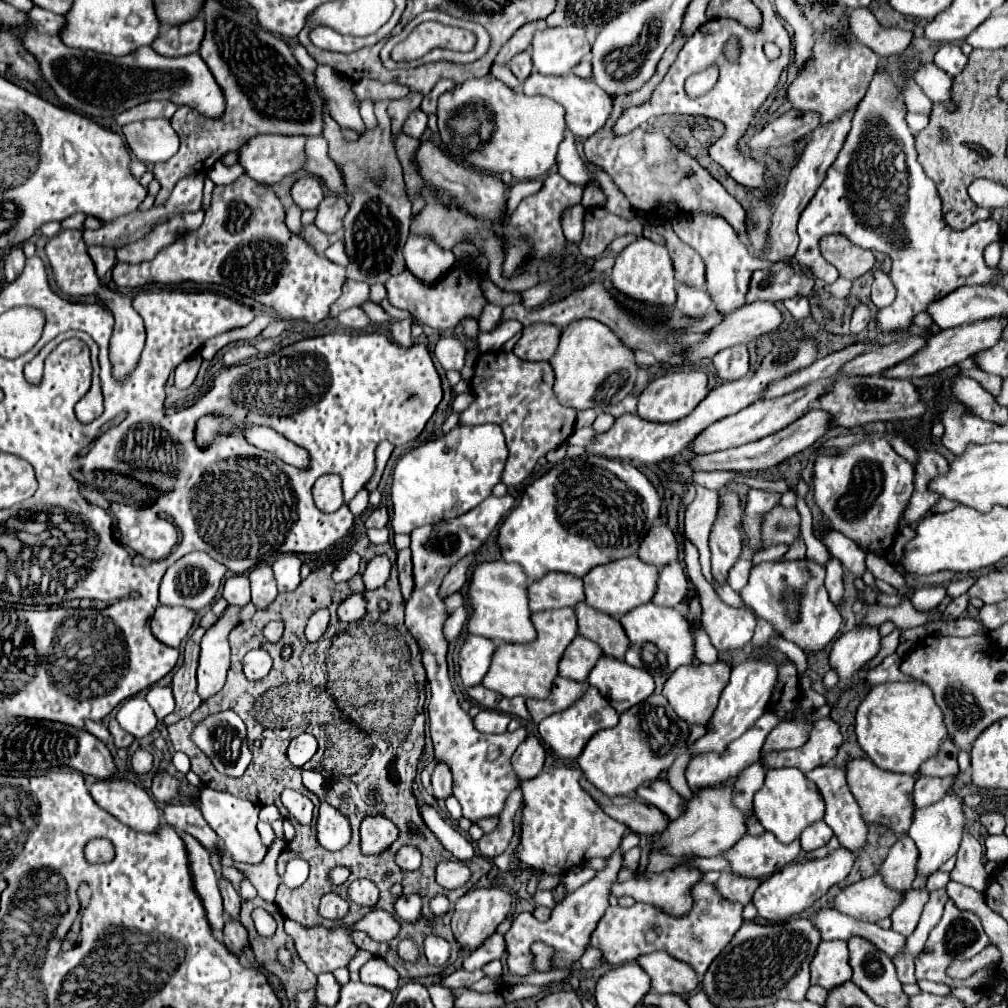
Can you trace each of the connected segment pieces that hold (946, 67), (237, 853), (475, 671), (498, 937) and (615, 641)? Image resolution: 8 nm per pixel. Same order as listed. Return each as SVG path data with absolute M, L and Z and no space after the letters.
M954 42L942 44L940 50L938 50L936 56L934 56L934 64L936 64L938 68L942 68L948 76L960 74L960 72L964 70L964 66L966 66L966 60L968 60L968 58L962 54L960 46L954 44Z
M202 788L200 790L200 800L202 800L202 814L204 814L206 822L218 834L218 838L222 838L226 852L232 854L232 858L236 862L256 864L266 856L266 846L260 842L260 836L256 832L260 806L256 806L248 800L236 798L228 792L218 792L218 790L212 790L212 788Z
M468 636L460 650L460 676L466 688L482 684L486 676L496 644L482 636Z
M492 934L488 940L484 940L484 944L480 944L480 948L474 948L462 962L464 970L478 970L484 964L500 958L506 950L506 942L502 934Z
M586 602L576 606L576 616L580 636L596 642L606 656L624 660L624 652L628 650L628 636L616 618L596 612Z

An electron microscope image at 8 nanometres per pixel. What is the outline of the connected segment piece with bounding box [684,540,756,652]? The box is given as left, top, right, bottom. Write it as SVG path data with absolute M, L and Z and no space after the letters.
M686 540L686 548L684 548L684 562L686 562L686 568L688 568L688 576L692 580L692 584L696 586L698 590L698 598L700 598L700 604L702 604L702 624L704 624L704 630L706 634L710 636L714 648L718 652L726 652L726 650L734 650L734 648L742 648L750 642L752 634L754 634L754 628L756 628L756 616L750 608L732 608L728 604L724 604L716 592L712 590L712 586L706 582L706 578L700 574L700 562L698 562L698 550L692 546L690 540Z

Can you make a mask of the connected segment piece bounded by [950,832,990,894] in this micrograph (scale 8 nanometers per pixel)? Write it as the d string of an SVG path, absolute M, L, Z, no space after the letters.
M964 832L964 838L962 838L962 844L960 844L960 850L956 854L956 866L954 870L950 872L950 880L954 882L960 882L964 886L970 886L970 888L976 888L978 892L986 892L988 888L988 874L984 870L984 856L982 856L982 846L980 842L970 836L968 832Z

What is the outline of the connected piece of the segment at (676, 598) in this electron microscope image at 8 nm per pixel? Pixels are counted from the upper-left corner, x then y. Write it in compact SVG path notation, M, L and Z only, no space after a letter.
M678 562L664 566L660 572L656 596L652 598L652 602L656 606L678 606L688 598L688 594L690 594L690 580L684 568Z

